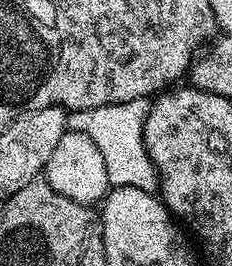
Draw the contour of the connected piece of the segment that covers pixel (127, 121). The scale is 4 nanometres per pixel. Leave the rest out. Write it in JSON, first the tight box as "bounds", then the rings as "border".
{"bounds":[67,98,157,194],"border":[[[139,98],[130,100],[126,104],[74,110],[68,114],[67,129],[82,132],[90,136],[94,144],[98,144],[98,152],[102,152],[102,164],[106,164],[109,187],[129,186],[142,188],[151,194],[157,193],[156,169],[144,148],[144,118],[148,114],[148,108],[149,103]]]}

